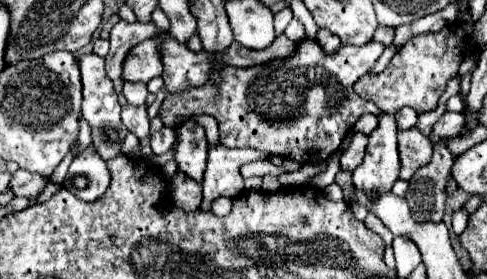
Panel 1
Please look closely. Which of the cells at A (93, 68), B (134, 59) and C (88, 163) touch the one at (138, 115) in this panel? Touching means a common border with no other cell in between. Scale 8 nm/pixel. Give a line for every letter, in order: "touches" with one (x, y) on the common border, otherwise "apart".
A: touches (121, 119)
B: apart
C: apart

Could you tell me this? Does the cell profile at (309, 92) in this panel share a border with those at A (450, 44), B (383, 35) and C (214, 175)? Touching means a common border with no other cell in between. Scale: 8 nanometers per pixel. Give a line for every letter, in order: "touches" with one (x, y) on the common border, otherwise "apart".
A: touches (363, 97)
B: touches (379, 42)
C: touches (245, 147)

